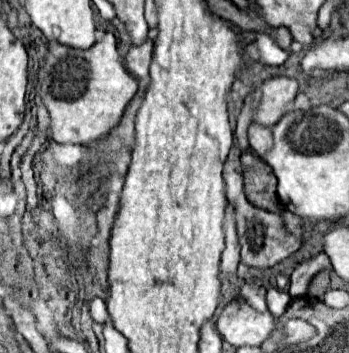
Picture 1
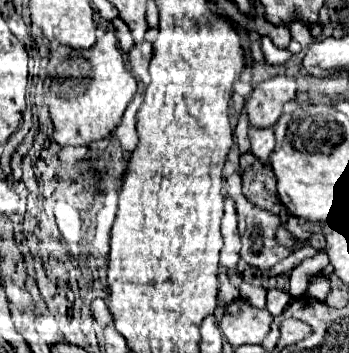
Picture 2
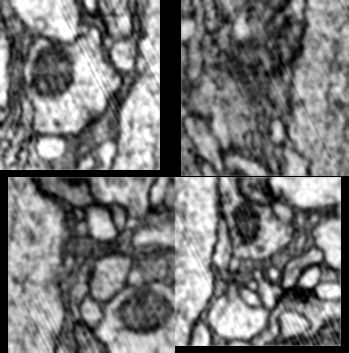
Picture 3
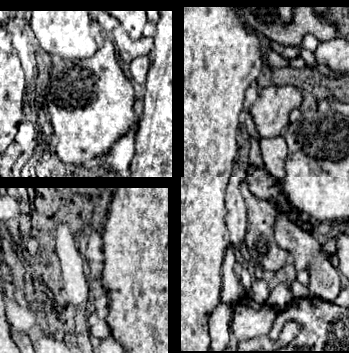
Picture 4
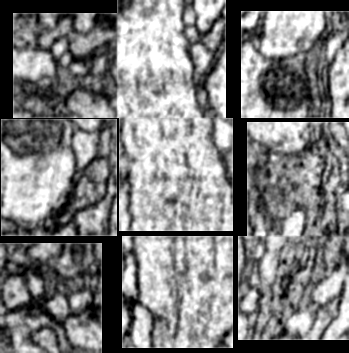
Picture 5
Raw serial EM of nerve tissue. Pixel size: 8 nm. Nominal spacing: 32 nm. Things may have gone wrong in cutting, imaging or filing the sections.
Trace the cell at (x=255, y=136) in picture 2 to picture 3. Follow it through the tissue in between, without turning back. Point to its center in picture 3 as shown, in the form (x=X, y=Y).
(x=92, y=312)

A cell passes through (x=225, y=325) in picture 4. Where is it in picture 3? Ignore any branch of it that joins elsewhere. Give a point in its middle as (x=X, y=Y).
(x=202, y=340)

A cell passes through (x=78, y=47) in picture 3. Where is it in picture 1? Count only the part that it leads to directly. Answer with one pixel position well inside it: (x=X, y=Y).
(x=86, y=91)

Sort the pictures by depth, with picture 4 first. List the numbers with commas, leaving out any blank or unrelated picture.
4, 5, 2, 1, 3

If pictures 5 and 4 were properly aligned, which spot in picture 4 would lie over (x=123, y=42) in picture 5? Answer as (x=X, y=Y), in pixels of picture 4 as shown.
(x=227, y=49)

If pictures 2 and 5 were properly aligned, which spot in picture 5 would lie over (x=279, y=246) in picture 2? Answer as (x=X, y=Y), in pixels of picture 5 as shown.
(x=55, y=254)

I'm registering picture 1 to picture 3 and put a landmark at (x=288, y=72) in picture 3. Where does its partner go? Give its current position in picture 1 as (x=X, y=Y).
(x=107, y=249)

